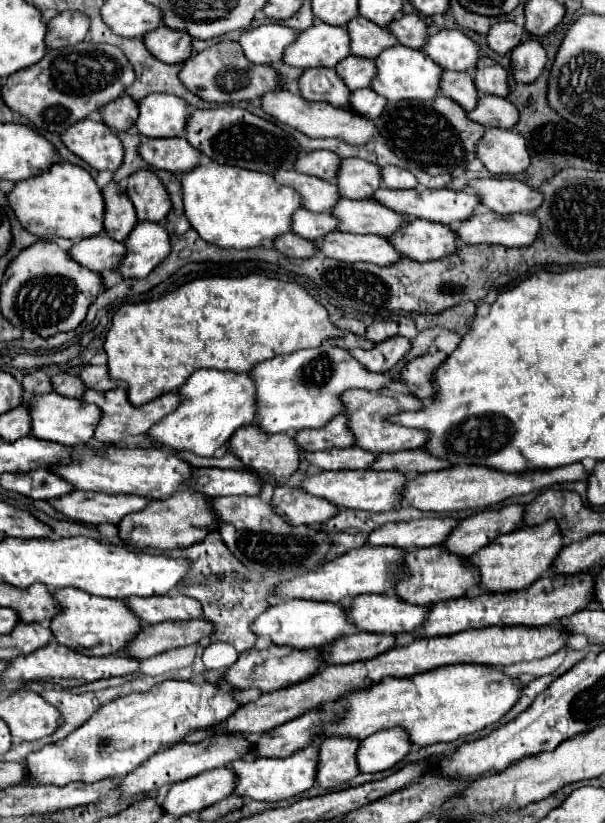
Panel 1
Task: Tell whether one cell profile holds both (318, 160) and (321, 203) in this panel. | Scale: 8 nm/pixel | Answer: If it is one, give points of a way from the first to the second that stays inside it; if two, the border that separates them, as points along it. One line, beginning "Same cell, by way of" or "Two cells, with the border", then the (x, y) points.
Two cells, with the border (293, 169), (296, 169), (298, 172), (301, 172), (302, 174), (307, 174), (308, 176), (316, 176), (316, 178), (326, 180), (326, 182), (336, 183)

